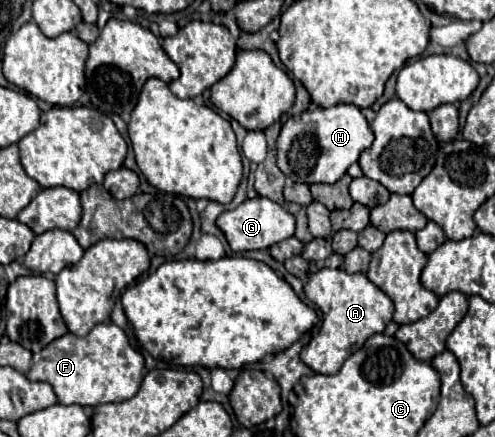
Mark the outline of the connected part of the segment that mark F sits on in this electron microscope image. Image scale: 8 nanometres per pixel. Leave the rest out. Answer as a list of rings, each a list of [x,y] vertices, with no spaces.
[[[99,323],[85,337],[67,333],[49,343],[41,351],[41,359],[29,369],[27,379],[49,383],[61,405],[121,403],[131,399],[143,381],[143,357],[115,323]]]

